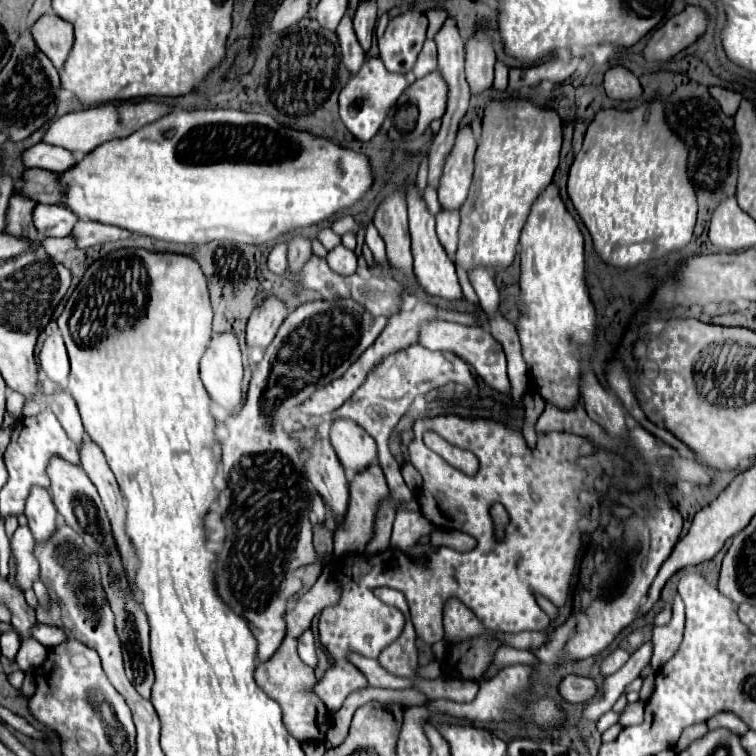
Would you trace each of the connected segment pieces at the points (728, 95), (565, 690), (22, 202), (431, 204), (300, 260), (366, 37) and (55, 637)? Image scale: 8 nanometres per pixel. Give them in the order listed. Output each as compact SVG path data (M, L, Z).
M718 86L709 88L709 92L721 106L723 114L727 116L735 116L735 112L739 110L739 102L741 102L741 96L735 94L735 92L729 92L729 90L721 90Z
M565 676L561 680L561 684L557 686L557 692L569 704L583 704L595 696L597 688L595 688L593 680L589 680L589 678Z
M13 194L11 196L11 204L9 204L9 224L7 224L7 234L13 236L27 236L31 240L37 240L37 230L33 224L33 210L35 210L37 202L23 196L23 194Z
M427 186L424 193L424 200L426 202L429 212L433 216L436 216L438 211L440 210L437 191L433 189L432 187Z
M295 236L289 242L289 268L291 268L291 274L299 274L303 270L303 266L309 262L311 256L313 256L311 242L307 238Z
M365 4L363 8L359 8L359 12L355 12L353 28L355 28L357 40L359 40L365 54L371 48L371 38L373 38L375 24L377 24L377 6L375 4Z
M35 624L31 630L33 638L38 640L45 647L55 647L67 640L65 634L58 628L45 624Z

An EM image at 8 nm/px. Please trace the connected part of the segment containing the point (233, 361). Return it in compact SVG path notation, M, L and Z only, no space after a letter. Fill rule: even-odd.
M229 332L213 336L213 340L209 342L209 346L203 354L203 360L201 360L201 380L203 380L207 394L211 396L215 406L219 408L219 412L217 412L219 420L221 420L221 416L235 414L243 406L243 390L241 390L243 364L241 364L239 342L235 340L235 336L231 336Z

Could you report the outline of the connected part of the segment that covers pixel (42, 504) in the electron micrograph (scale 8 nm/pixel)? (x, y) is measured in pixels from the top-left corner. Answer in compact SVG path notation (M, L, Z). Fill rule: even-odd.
M35 488L35 492L31 492L31 496L27 498L25 516L29 520L29 528L35 536L35 542L43 544L43 542L51 540L53 534L57 532L59 514L57 514L57 508L55 508L49 492Z

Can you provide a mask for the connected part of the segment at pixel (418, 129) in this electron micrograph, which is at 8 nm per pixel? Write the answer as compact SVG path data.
M439 72L427 74L425 78L415 80L411 88L403 92L403 96L399 98L399 104L417 106L419 110L417 126L409 134L409 140L417 140L419 136L425 134L425 130L433 120L439 120L443 116L447 106L447 86L443 84L443 78L439 76Z

